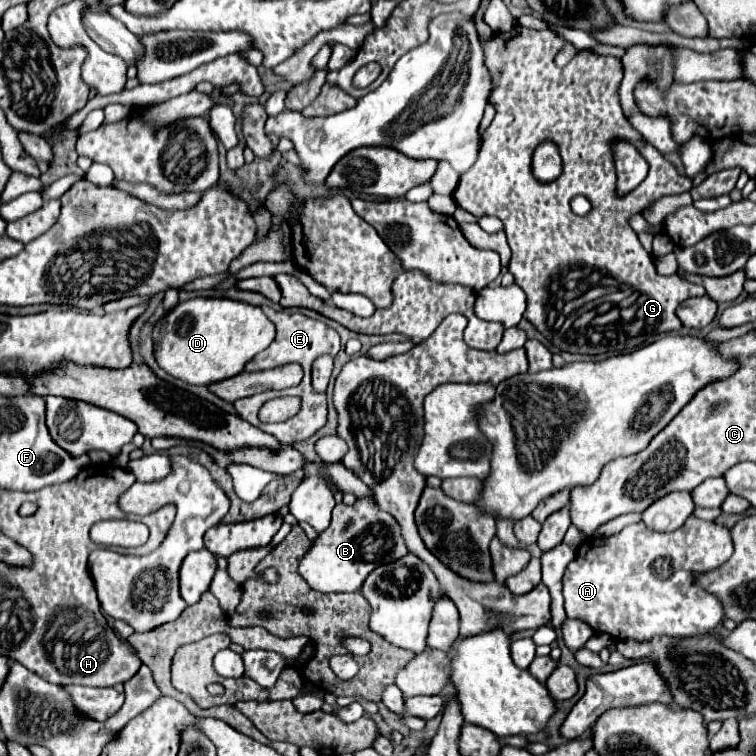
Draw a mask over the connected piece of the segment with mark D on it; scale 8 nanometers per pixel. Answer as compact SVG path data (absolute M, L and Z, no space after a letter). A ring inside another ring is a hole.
M193 297L187 301L177 303L171 311L167 311L155 325L153 325L153 345L155 345L155 359L161 369L165 369L171 377L185 381L189 385L211 385L223 379L229 379L243 371L243 365L251 361L257 353L267 349L275 339L275 325L263 315L261 307L223 299L223 297Z

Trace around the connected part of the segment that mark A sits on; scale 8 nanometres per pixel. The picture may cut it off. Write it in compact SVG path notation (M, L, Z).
M689 517L679 529L671 533L657 533L647 529L643 523L635 523L611 535L609 539L589 537L577 549L575 559L567 565L563 575L563 597L567 617L581 619L595 631L609 633L613 639L635 639L649 641L657 635L667 637L697 637L717 629L723 621L723 607L717 597L705 593L695 585L695 571L711 571L723 565L733 553L733 541L729 529L711 521Z

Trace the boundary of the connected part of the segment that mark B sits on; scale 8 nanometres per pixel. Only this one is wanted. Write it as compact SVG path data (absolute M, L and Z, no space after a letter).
M359 499L355 505L335 505L331 525L311 543L307 555L299 563L299 575L307 585L321 593L359 591L365 577L379 565L391 563L407 555L397 521L381 511L373 499Z

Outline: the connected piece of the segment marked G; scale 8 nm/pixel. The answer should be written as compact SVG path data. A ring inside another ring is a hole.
M517 27L513 37L501 37L503 33L491 35L489 39L479 39L485 53L485 65L493 79L489 103L495 107L495 119L483 135L483 145L479 149L477 163L460 177L455 199L459 207L473 213L475 217L495 215L503 221L509 247L513 247L509 271L513 273L515 283L527 295L525 319L531 321L535 329L543 333L561 351L585 355L599 355L607 351L631 351L647 343L655 335L679 331L683 325L675 315L677 305L689 297L705 295L705 289L701 285L689 283L677 273L661 275L655 267L653 255L643 249L643 245L637 239L637 233L629 227L627 219L633 213L641 213L643 207L647 207L647 203L655 201L661 195L689 191L693 187L693 179L687 175L679 175L677 169L651 143L645 143L641 139L639 131L629 127L629 121L621 111L617 95L623 79L623 67L617 57L597 55L589 49L583 49L571 59L569 65L557 67L557 51L561 51L561 47L565 47L567 41L555 31ZM617 137L635 143L649 163L649 175L625 197L617 197L613 193L616 171L611 143ZM543 139L555 141L563 157L563 173L553 183L539 183L531 173L533 149ZM575 195L585 195L593 203L593 211L589 215L579 217L569 209L569 201ZM577 285L587 289L587 319L581 311L567 311L567 297L577 297L575 293L567 291L579 291ZM557 317L563 321L571 321L571 327L557 325Z

